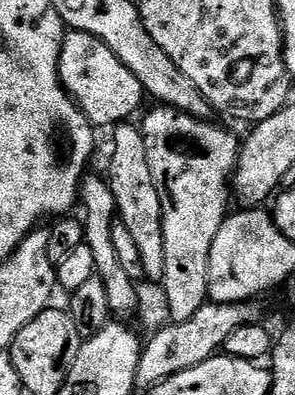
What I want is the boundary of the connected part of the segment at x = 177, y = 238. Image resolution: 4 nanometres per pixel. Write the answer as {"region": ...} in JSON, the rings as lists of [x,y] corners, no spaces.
{"region":[[[155,106],[155,109],[141,120],[143,137],[145,138],[145,150],[149,154],[149,170],[153,170],[153,182],[157,182],[157,194],[161,194],[161,210],[163,211],[163,233],[165,234],[165,274],[161,285],[165,290],[165,295],[169,298],[169,310],[166,315],[174,322],[185,322],[201,310],[203,304],[208,303],[209,297],[207,287],[209,286],[209,254],[213,250],[213,238],[217,238],[217,230],[227,220],[229,209],[233,204],[233,177],[235,174],[235,164],[239,161],[239,150],[241,147],[240,137],[235,137],[233,133],[226,132],[219,124],[210,124],[212,121],[207,118],[190,116],[176,108],[166,106]]]}

